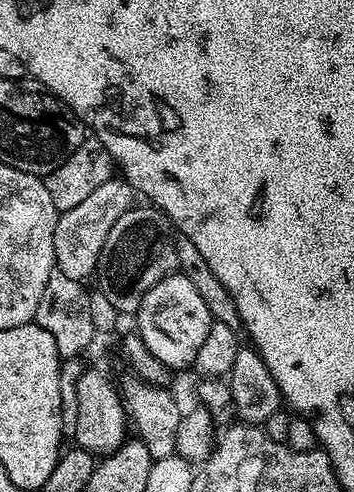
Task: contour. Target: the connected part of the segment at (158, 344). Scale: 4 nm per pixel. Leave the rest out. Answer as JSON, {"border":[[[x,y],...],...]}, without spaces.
{"border":[[[174,271],[169,276],[159,279],[151,291],[147,291],[136,311],[136,332],[147,343],[147,351],[159,359],[170,371],[189,369],[195,355],[199,355],[199,347],[203,343],[207,331],[214,321],[211,311],[207,311],[207,303],[195,291],[195,283],[184,277],[181,272]]]}

